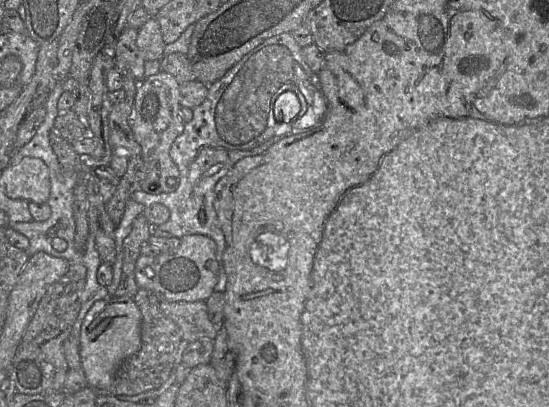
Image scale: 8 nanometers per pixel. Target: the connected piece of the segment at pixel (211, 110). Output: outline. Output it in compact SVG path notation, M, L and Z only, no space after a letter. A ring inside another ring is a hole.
M283 33L266 39L259 46L248 52L218 81L208 86L204 102L193 109L193 119L185 126L185 130L173 143L170 156L180 171L180 183L174 192L150 194L138 189L132 195L132 200L148 207L154 203L166 206L170 211L169 220L158 226L161 231L168 231L176 238L186 235L201 234L210 237L216 244L216 259L219 270L223 253L227 247L221 223L215 207L215 186L243 158L263 155L273 144L287 134L305 133L318 127L325 118L327 103L321 90L318 75L307 65L302 48L290 33ZM292 91L297 94L301 103L299 118L292 125L279 122L275 118L274 106L278 97Z

